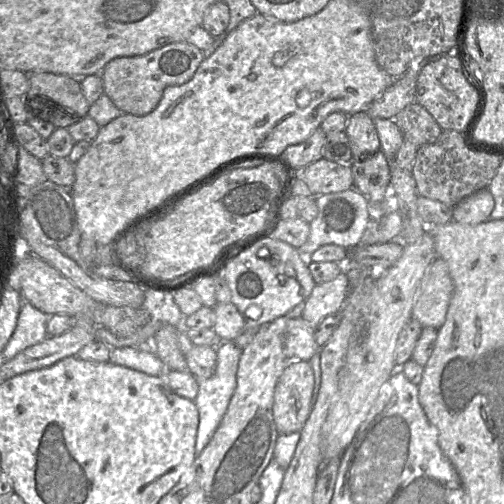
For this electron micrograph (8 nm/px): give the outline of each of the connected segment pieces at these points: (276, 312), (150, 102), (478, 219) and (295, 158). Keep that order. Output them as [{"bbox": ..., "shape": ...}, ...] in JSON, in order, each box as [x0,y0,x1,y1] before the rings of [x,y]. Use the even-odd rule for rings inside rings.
[{"bbox":[223,233,315,329],"shape":[[[267,233],[231,255],[225,263],[223,276],[231,290],[231,303],[245,319],[246,329],[259,328],[286,315],[304,303],[315,286],[306,259],[298,249]],[[262,247],[269,249],[268,258],[258,256]]]},{"bbox":[101,42,204,115],"shape":[[[173,42],[144,55],[114,58],[101,72],[104,93],[124,113],[147,115],[157,107],[165,88],[188,82],[204,58],[203,51],[188,42]]]},{"bbox":[453,188,494,225],"shape":[[[488,188],[481,189],[453,207],[453,221],[466,225],[486,222],[494,205],[494,198]]]},{"bbox":[278,126,327,169],"shape":[[[319,126],[304,141],[289,145],[283,153],[278,155],[287,169],[304,168],[323,157],[326,136],[327,134]]]}]

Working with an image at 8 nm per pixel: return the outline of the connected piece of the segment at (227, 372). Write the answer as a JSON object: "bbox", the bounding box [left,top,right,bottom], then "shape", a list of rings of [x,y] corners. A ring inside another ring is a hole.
{"bbox":[194,341,242,455],"shape":[[[223,341],[216,346],[217,364],[214,374],[206,379],[198,379],[199,390],[194,402],[199,412],[199,425],[196,435],[195,453],[199,455],[209,443],[219,426],[236,389],[236,374],[242,349],[234,341]]]}

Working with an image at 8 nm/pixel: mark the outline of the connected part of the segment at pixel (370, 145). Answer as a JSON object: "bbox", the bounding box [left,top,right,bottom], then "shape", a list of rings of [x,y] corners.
{"bbox":[345,111,381,159],"shape":[[[367,111],[349,115],[345,129],[353,159],[363,159],[380,150],[381,144],[374,119]]]}

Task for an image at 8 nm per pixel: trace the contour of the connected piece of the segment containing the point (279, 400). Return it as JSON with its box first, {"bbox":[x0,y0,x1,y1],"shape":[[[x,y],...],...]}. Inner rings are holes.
{"bbox":[273,360,314,434],"shape":[[[289,360],[275,390],[273,418],[279,434],[300,432],[311,412],[314,373],[308,361]]]}

